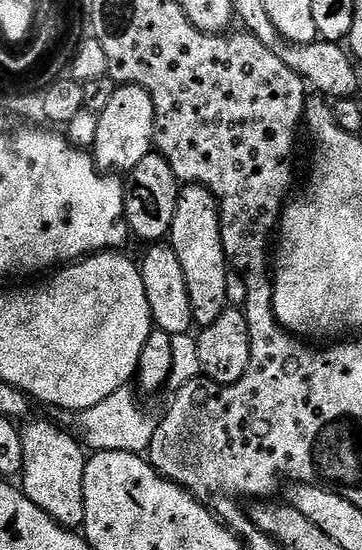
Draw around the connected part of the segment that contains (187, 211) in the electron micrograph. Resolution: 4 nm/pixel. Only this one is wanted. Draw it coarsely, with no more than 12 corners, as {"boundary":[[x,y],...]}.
{"boundary":[[180,191],[169,243],[185,270],[195,324],[229,306],[219,203]]}

